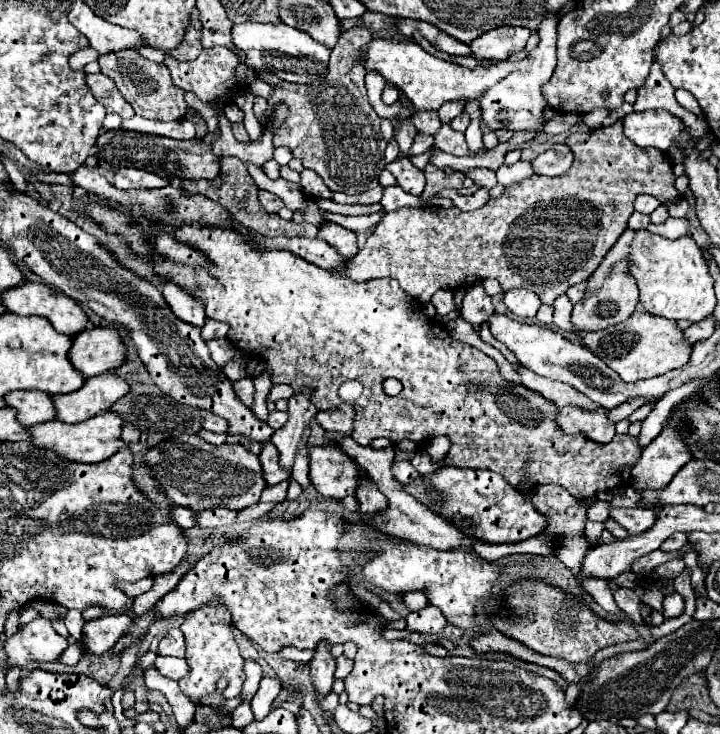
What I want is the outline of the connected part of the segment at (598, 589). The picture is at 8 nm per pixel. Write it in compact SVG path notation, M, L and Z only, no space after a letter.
M588 578L588 582L584 582L582 586L584 586L584 590L586 590L588 594L594 596L594 600L596 600L608 614L616 614L616 616L622 614L622 610L620 610L620 608L616 606L616 602L614 602L614 596L612 596L612 590L610 590L608 582L600 582L600 578Z

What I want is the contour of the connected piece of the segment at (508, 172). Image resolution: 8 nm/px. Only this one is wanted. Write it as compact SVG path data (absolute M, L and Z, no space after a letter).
M516 162L516 164L510 164L510 166L500 166L498 170L496 170L496 176L498 176L498 182L502 184L502 186L508 186L508 184L512 184L512 182L520 182L520 180L524 180L524 178L530 178L530 174L534 174L532 172L532 164L530 162Z

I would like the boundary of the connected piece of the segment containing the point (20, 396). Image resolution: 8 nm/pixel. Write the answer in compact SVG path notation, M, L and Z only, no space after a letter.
M16 390L16 392L8 392L4 396L4 400L10 408L18 410L18 422L26 428L30 428L34 424L50 422L56 418L54 402L48 392L40 392L40 390L20 392L20 390Z

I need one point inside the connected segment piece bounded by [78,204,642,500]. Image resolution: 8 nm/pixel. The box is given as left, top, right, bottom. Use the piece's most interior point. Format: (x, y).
(315, 330)

